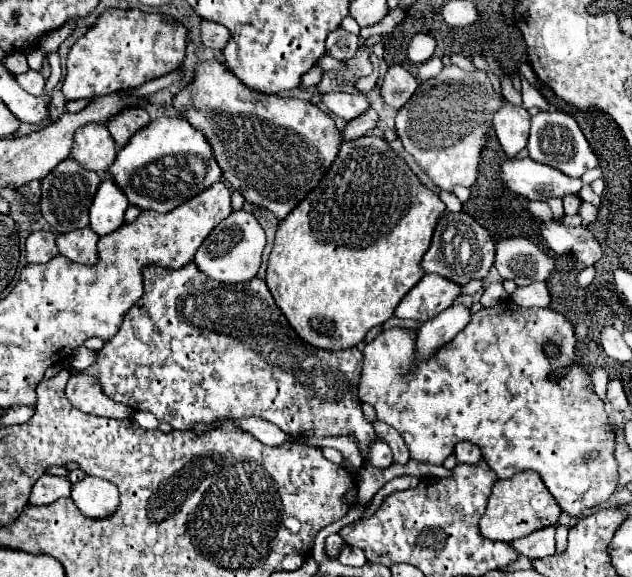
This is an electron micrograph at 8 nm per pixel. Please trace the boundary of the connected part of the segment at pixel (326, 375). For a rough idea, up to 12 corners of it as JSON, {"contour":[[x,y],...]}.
{"contour":[[150,265],[92,367],[174,429],[374,439],[364,355],[266,283]]}

